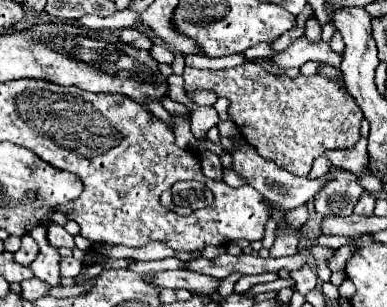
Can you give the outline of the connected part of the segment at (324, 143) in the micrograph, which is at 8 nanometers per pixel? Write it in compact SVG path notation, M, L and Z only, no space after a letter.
M245 61L233 69L221 71L201 71L193 67L185 67L183 71L185 91L213 91L219 97L229 99L229 117L237 125L243 139L247 139L265 159L275 161L279 167L287 169L293 175L307 175L315 157L325 153L327 149L349 149L359 141L359 125L363 121L363 113L359 105L351 97L341 93L341 85L336 81L327 81L321 75L288 77L286 75L269 75L265 69L255 65L253 61Z

